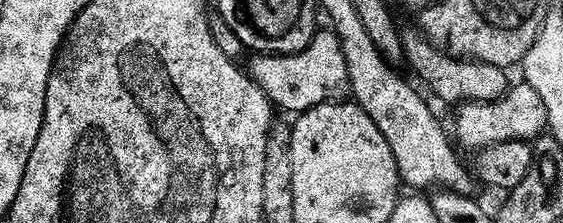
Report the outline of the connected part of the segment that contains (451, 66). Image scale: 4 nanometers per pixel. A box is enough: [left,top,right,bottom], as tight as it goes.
[400,28,510,101]

